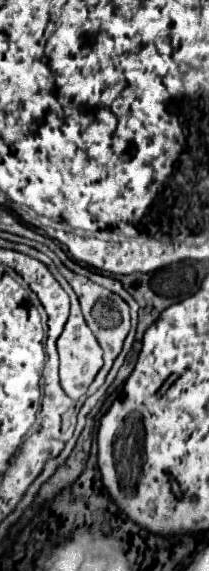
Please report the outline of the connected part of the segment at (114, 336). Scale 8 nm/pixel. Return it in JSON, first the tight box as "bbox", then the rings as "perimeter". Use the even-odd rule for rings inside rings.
{"bbox":[56,258,131,394],"perimeter":[[[56,258],[56,266],[58,266],[60,274],[68,280],[68,284],[72,286],[72,290],[76,292],[76,296],[78,296],[78,300],[80,300],[80,306],[82,306],[82,314],[84,314],[84,318],[86,318],[86,324],[90,326],[92,334],[96,336],[96,340],[98,340],[103,350],[104,364],[102,370],[98,372],[96,380],[94,380],[92,386],[90,386],[90,394],[92,394],[94,390],[98,390],[98,388],[104,384],[106,374],[108,374],[108,370],[112,368],[114,358],[122,351],[122,348],[114,348],[114,344],[122,344],[123,347],[124,340],[130,331],[131,318],[129,306],[118,294],[114,294],[114,292],[110,292],[110,290],[106,290],[106,288],[94,284],[94,282],[92,282],[90,278],[86,278],[86,276],[80,276],[80,274],[74,274],[72,270],[68,270],[58,258]],[[122,332],[124,332],[124,334],[122,334]],[[122,336],[124,336],[124,340],[122,340]],[[110,348],[114,348],[114,356],[110,356]]]}

